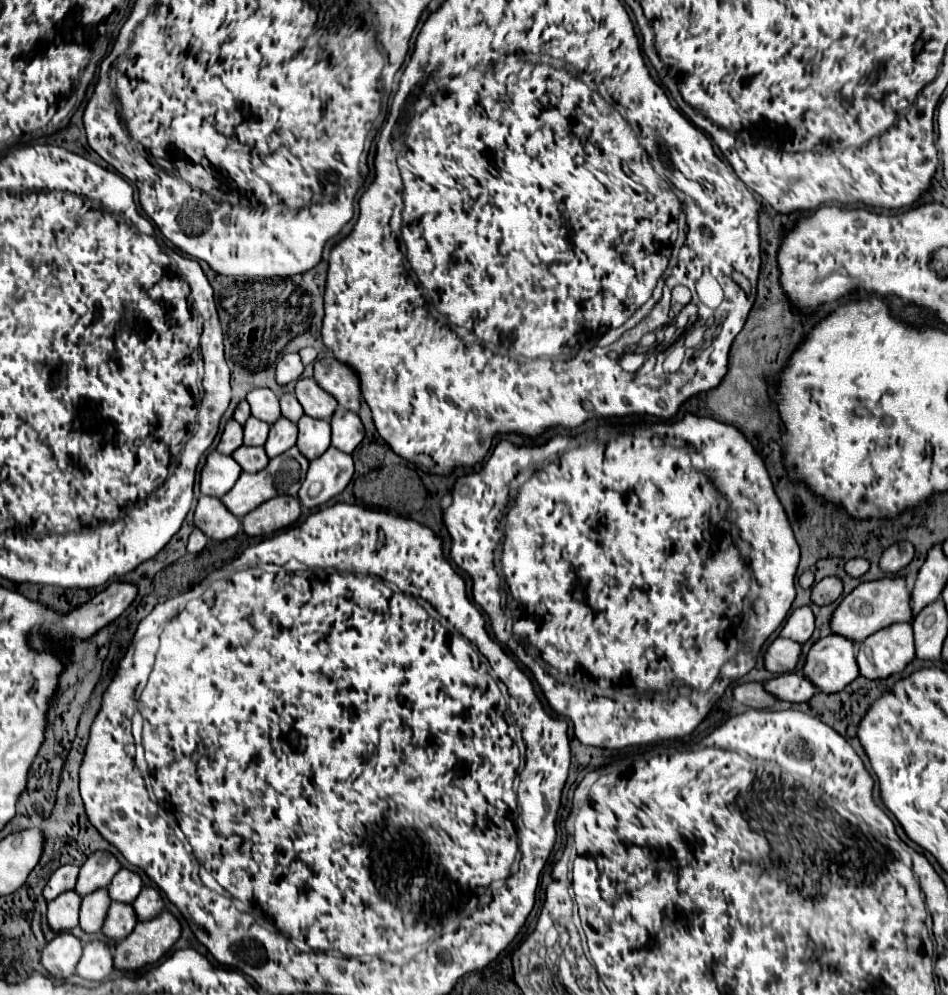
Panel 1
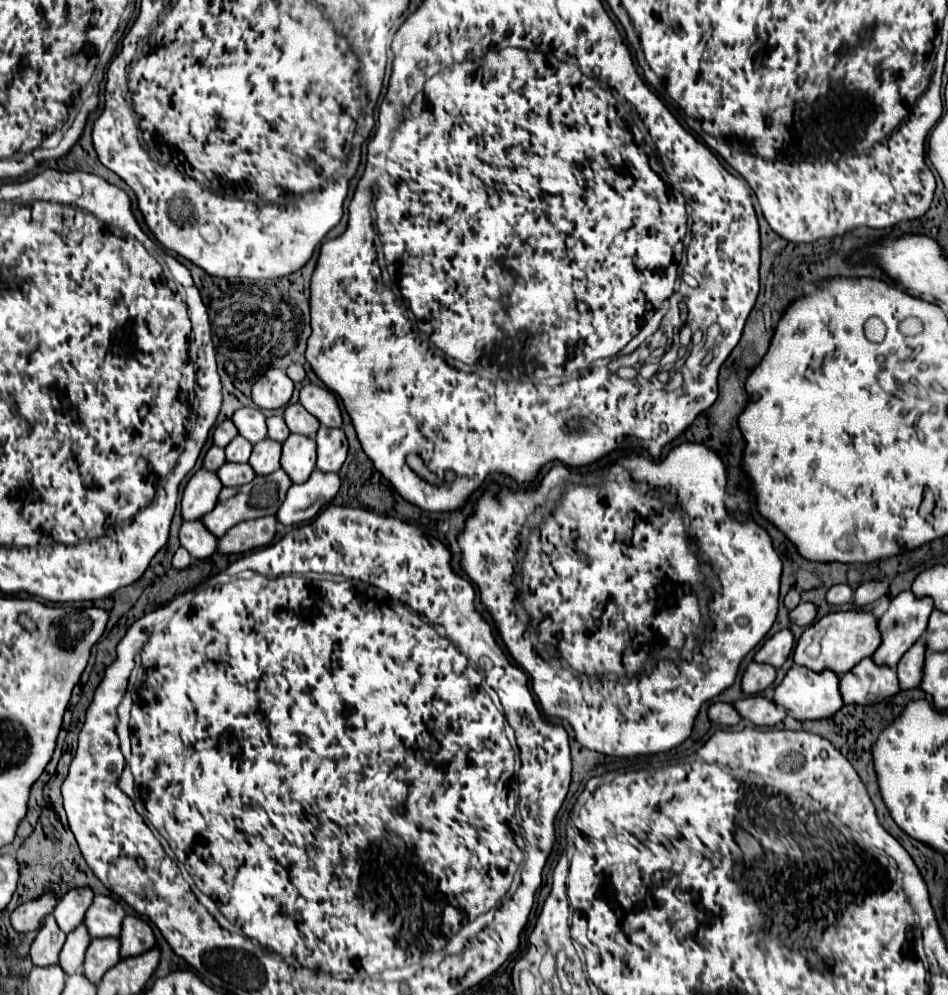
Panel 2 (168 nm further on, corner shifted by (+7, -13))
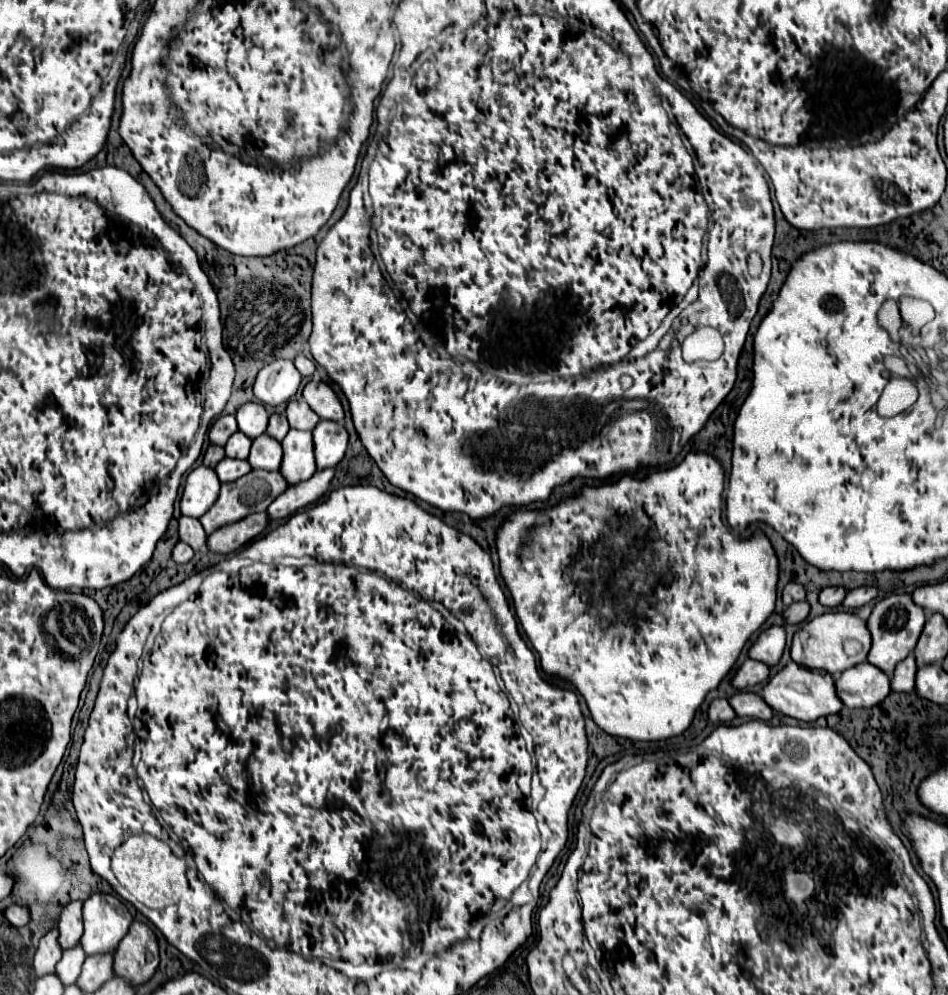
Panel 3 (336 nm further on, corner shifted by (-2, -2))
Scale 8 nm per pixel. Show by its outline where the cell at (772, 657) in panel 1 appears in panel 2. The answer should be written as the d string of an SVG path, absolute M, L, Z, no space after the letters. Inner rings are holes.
M751 662L743 674L741 680L741 688L747 694L759 694L765 688L769 688L777 678L777 670L771 664L759 664L759 662Z

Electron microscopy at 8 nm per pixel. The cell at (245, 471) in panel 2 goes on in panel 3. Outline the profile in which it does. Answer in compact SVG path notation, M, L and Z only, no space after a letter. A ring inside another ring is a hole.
M226 457L214 467L214 471L222 483L228 483L228 481L236 481L236 479L244 477L250 471L250 465L246 461L240 461L240 459Z

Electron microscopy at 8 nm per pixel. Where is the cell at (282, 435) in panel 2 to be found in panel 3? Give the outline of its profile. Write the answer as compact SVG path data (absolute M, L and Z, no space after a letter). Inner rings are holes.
M274 413L270 415L270 421L268 421L268 429L266 433L272 437L272 439L278 439L282 441L284 435L288 433L288 421L286 421L286 415L280 415L280 413Z

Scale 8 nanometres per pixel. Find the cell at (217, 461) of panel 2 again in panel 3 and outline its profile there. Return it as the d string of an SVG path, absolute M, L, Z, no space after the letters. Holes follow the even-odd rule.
M210 445L210 447L206 449L206 453L204 453L202 465L204 465L204 467L210 467L210 469L214 469L214 467L220 463L220 459L224 459L224 447Z

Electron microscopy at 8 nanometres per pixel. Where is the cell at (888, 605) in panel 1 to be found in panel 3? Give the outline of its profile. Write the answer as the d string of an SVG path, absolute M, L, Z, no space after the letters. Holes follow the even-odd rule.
M824 613L820 617L814 617L812 621L804 623L792 637L792 645L790 645L790 657L794 663L800 663L802 667L808 669L822 669L828 671L832 677L838 677L844 669L850 669L858 663L866 661L866 655L870 651L870 633L866 629L866 621L858 619L852 613ZM846 641L858 641L862 645L862 649L856 655L848 655L844 651L844 643Z

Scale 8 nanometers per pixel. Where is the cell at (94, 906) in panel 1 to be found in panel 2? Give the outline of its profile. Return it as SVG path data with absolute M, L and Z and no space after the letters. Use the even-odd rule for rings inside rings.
M83 922L73 930L73 934L67 934L67 942L59 954L59 964L65 970L65 974L73 974L83 964L83 956L85 956L89 942L91 938Z

